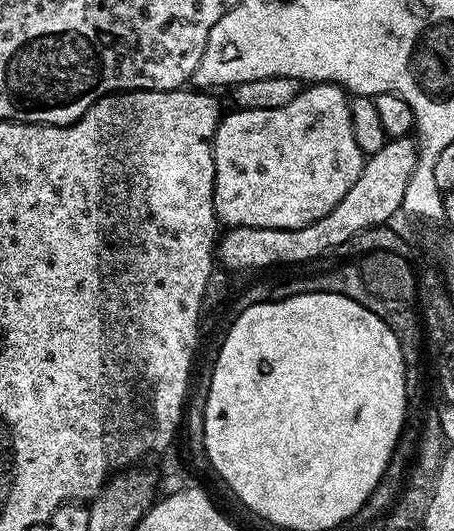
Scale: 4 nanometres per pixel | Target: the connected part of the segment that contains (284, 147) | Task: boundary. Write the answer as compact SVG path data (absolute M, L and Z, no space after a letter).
M309 84L302 87L301 93L295 98L291 98L291 102L287 102L287 106L279 106L271 110L239 108L226 111L222 115L213 139L213 165L215 166L213 209L217 212L218 221L229 220L227 222L236 222L238 225L249 227L297 228L307 226L309 223L315 222L316 219L323 218L331 210L335 210L335 206L343 201L343 196L351 190L351 186L354 186L355 182L359 182L367 159L359 146L359 142L355 140L350 103L350 97L345 89L340 88L338 84Z

